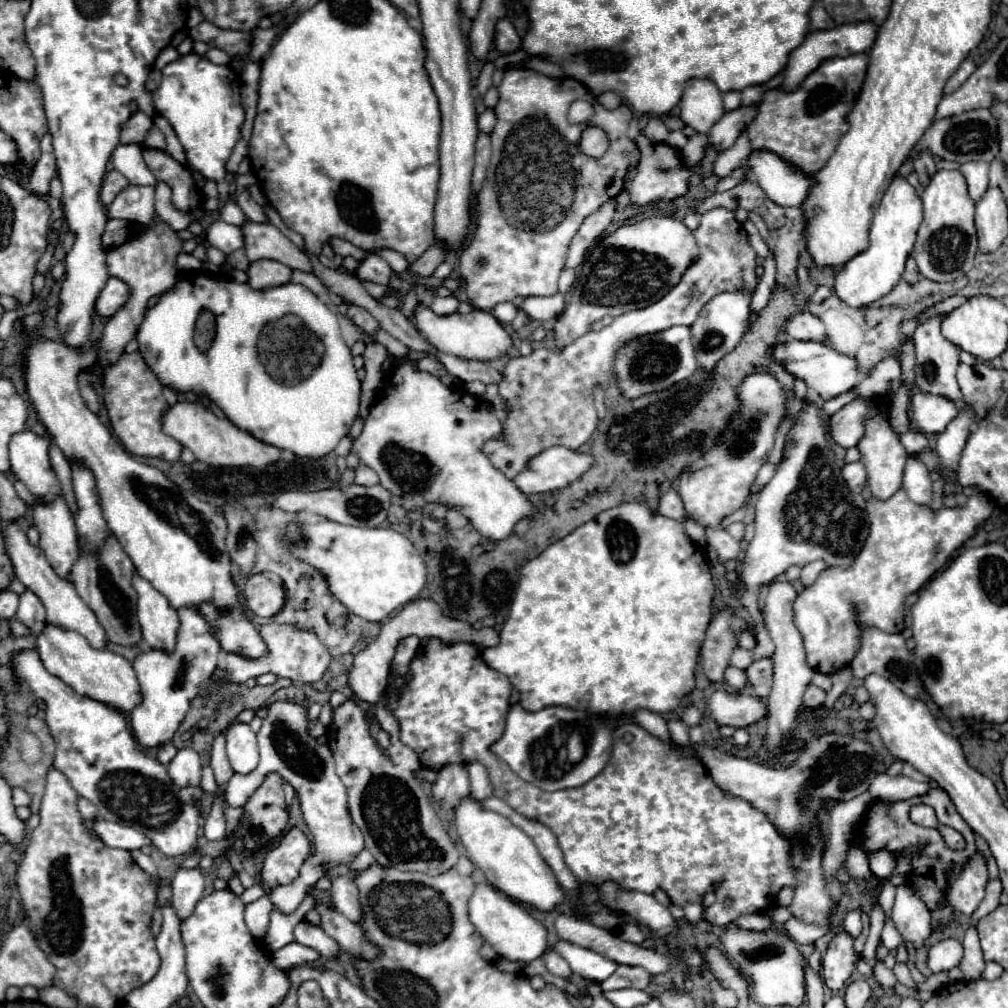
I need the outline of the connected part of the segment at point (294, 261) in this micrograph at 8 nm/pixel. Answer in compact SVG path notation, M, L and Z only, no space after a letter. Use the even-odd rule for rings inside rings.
M246 221L242 225L244 241L246 241L246 255L248 261L260 261L260 259L274 259L290 269L298 269L304 273L314 273L314 267L310 263L310 257L296 247L288 237L284 237L272 223L260 225Z

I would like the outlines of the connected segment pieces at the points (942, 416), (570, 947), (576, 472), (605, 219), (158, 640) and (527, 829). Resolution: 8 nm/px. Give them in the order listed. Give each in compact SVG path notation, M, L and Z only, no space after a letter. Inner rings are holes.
M914 393L910 399L912 427L924 435L940 433L956 417L956 403L930 393Z
M560 939L554 945L554 949L568 961L568 965L572 967L572 973L576 973L588 981L594 981L594 983L608 979L618 967L618 963L606 959L604 955L584 949L584 947L578 947L574 943L568 943L564 939Z
M550 447L536 455L524 473L514 477L518 489L526 495L562 489L584 475L594 465L594 457L568 447Z
M608 199L606 203L602 203L598 207L598 211L590 213L584 219L584 223L578 229L578 233L570 241L568 255L566 255L566 267L576 267L576 265L580 265L584 261L586 249L590 245L594 245L602 237L602 233L610 225L614 213L616 213L616 199Z
M134 571L132 585L138 593L138 621L142 627L142 637L148 647L156 649L172 649L172 641L176 639L178 629L178 613L170 607L168 599L154 589L138 571Z
M488 797L488 801L482 801L482 805L486 809L492 809L504 817L508 817L516 827L520 827L532 841L534 845L538 847L542 859L548 863L548 867L554 871L558 883L564 887L564 889L576 889L580 883L576 881L576 877L570 873L570 869L566 867L564 859L562 859L562 853L560 853L560 847L558 847L558 841L556 841L556 835L542 823L538 821L532 821L532 819L526 819L524 815L516 813L506 801L498 799L498 797Z

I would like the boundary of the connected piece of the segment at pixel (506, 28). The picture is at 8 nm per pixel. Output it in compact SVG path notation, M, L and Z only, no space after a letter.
M504 17L496 23L496 47L500 53L512 53L520 47L520 37L516 33L516 29L512 27L512 23Z

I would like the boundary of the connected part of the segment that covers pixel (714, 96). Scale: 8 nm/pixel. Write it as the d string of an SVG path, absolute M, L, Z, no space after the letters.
M708 79L688 81L680 101L680 119L698 133L708 133L708 129L722 115L724 103L720 89L716 89L716 83Z

